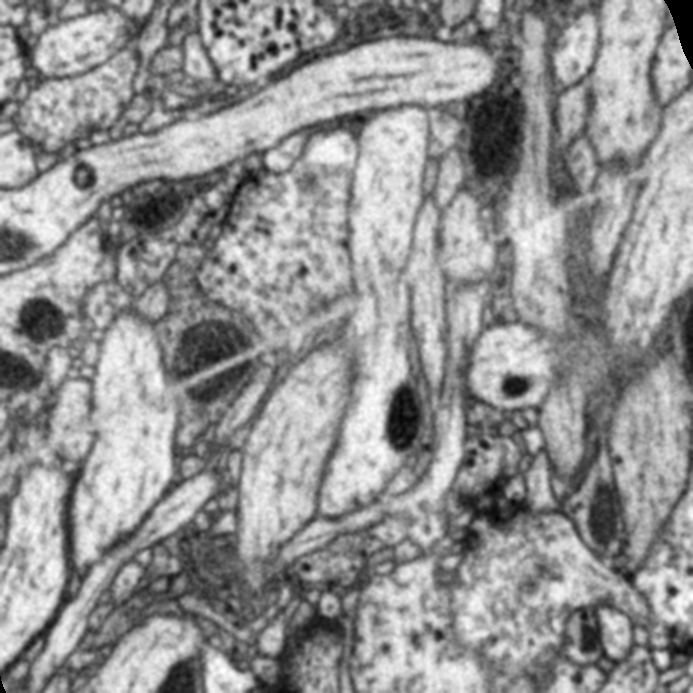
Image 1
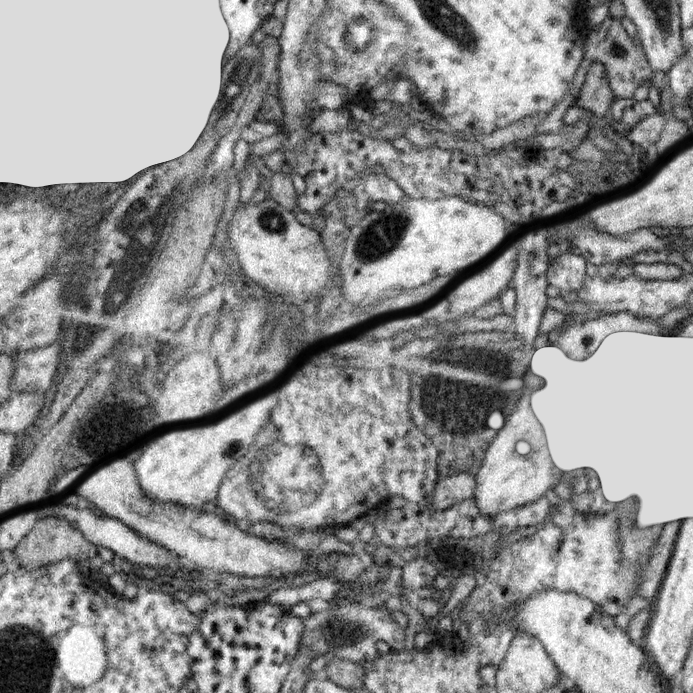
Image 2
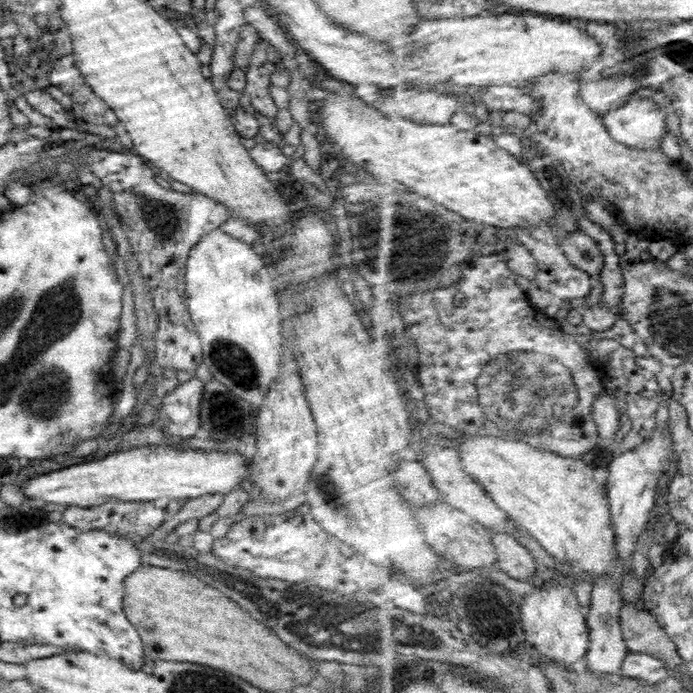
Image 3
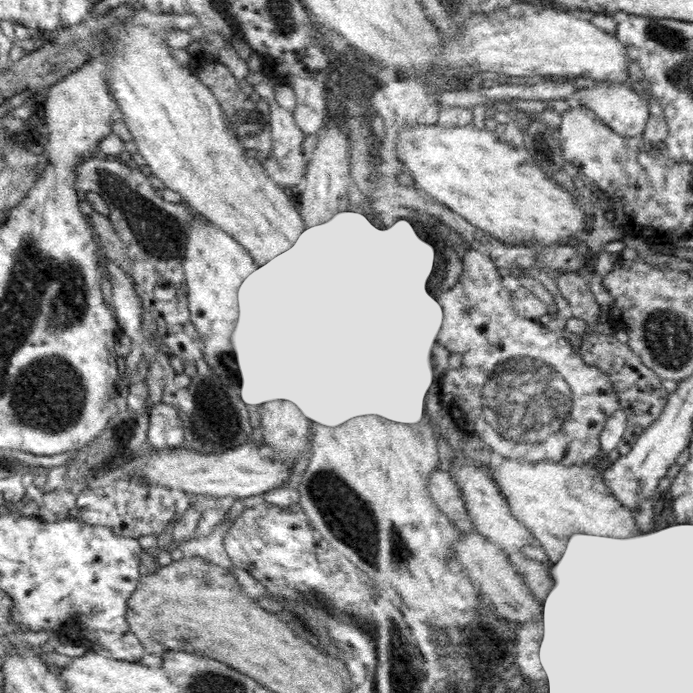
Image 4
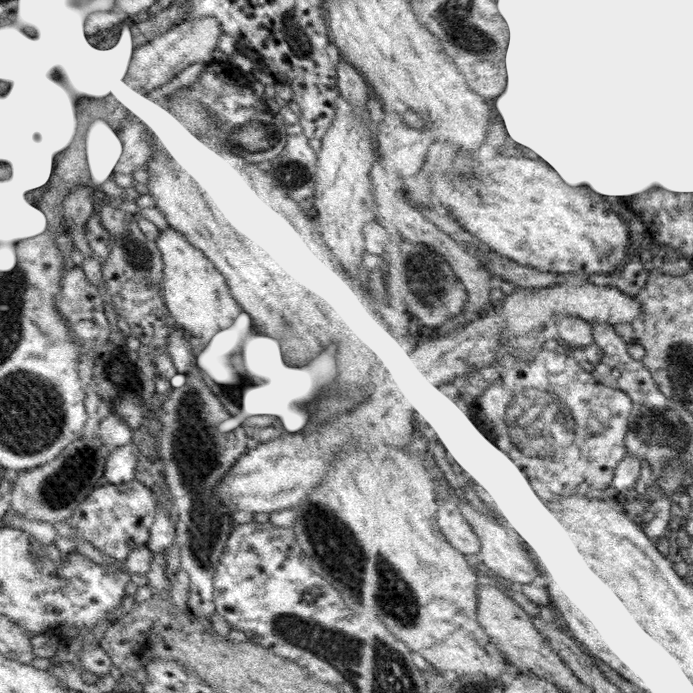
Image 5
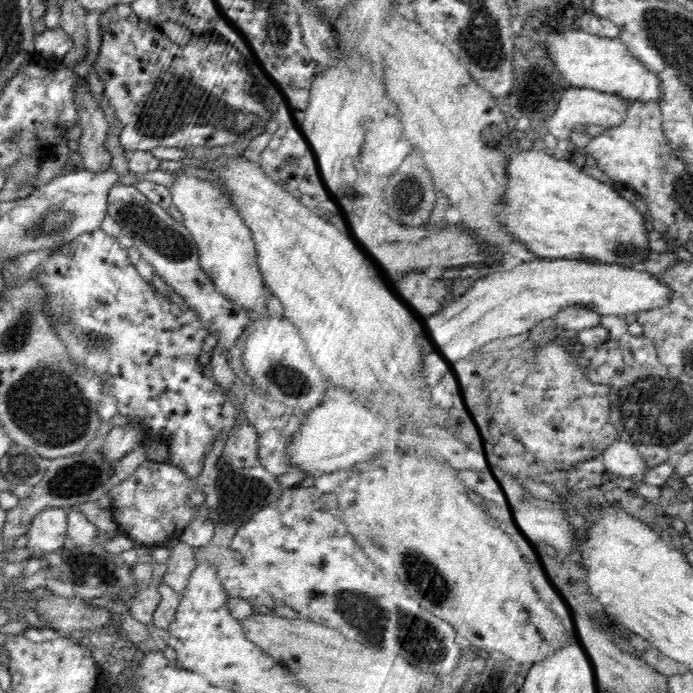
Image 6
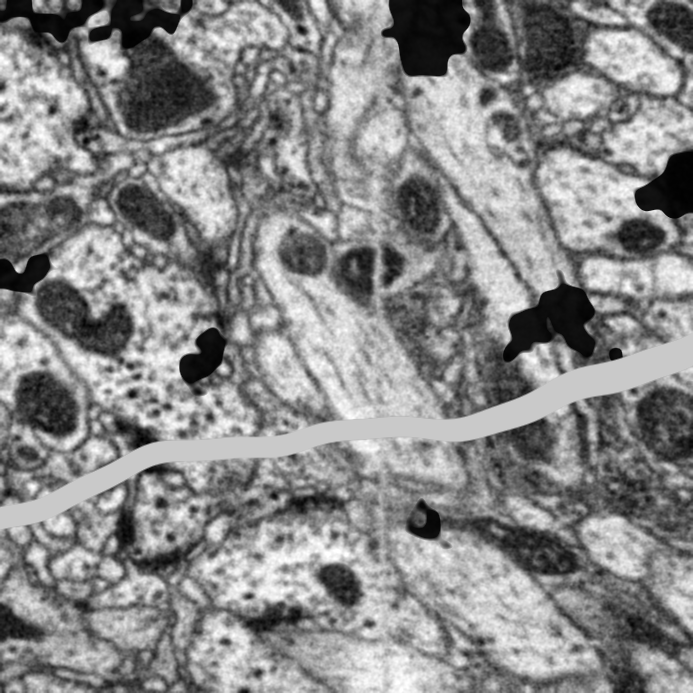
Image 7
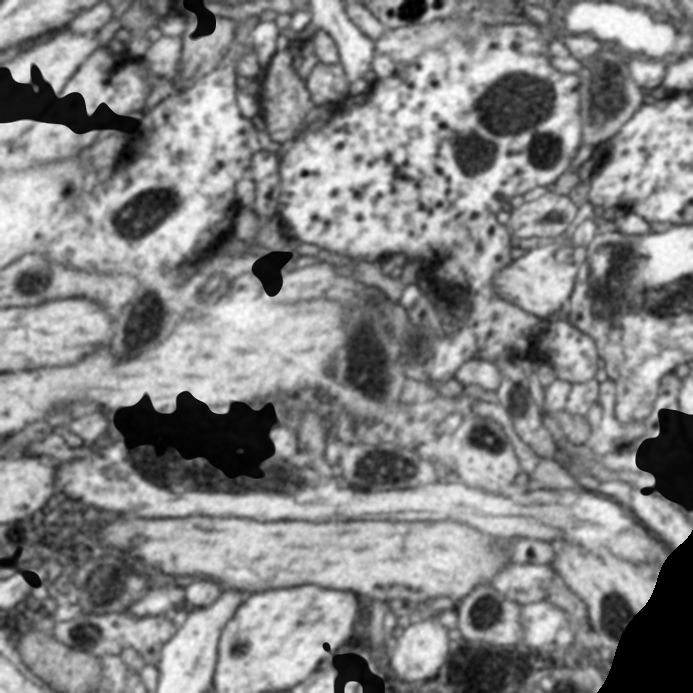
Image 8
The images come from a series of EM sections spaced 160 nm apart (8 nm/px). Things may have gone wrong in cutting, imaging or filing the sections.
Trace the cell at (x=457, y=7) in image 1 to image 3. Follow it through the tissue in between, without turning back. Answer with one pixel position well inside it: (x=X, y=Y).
(x=643, y=634)

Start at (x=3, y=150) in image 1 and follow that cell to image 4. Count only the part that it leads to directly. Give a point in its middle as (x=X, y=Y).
(x=625, y=110)

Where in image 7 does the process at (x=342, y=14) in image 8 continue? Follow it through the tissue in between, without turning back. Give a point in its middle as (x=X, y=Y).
(x=97, y=451)

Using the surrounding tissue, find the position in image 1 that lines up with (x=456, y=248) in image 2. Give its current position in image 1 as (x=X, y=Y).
(x=336, y=476)

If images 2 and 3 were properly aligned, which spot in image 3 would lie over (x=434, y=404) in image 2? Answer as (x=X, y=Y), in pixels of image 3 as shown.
(x=418, y=264)

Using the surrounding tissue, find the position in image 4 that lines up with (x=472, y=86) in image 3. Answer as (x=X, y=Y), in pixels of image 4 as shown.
(x=465, y=76)

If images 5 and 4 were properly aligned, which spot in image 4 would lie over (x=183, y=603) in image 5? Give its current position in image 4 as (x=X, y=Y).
(x=208, y=574)

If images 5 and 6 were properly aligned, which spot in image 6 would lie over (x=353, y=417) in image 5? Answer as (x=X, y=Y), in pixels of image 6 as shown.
(x=370, y=383)

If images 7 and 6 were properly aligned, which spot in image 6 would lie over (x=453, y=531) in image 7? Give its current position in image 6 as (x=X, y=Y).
(x=462, y=522)

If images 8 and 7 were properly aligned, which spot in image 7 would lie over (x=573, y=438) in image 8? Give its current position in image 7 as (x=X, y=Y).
(x=308, y=68)

